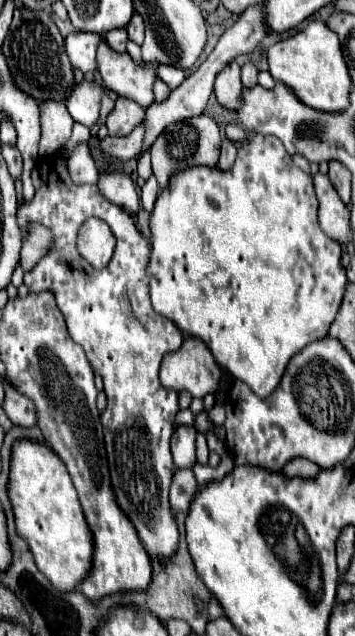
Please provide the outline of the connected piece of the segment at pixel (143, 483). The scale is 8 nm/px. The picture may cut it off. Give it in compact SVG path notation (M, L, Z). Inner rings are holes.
M55 157L57 159L51 159L55 171L47 177L43 193L35 193L33 201L21 203L17 209L17 223L23 239L31 223L51 229L55 239L41 261L25 273L25 285L29 293L51 291L55 295L73 341L85 349L89 363L103 377L107 409L101 421L113 489L151 559L165 563L175 553L179 539L175 515L169 505L169 481L175 469L169 439L175 431L173 421L179 405L177 391L167 391L161 385L159 367L167 351L181 347L183 335L171 319L155 311L151 319L153 307L145 275L151 245L141 237L131 213L115 209L115 205L105 205L95 185L73 183L65 157ZM91 217L105 221L116 239L115 255L107 269L101 271L89 265L77 251L77 233Z

